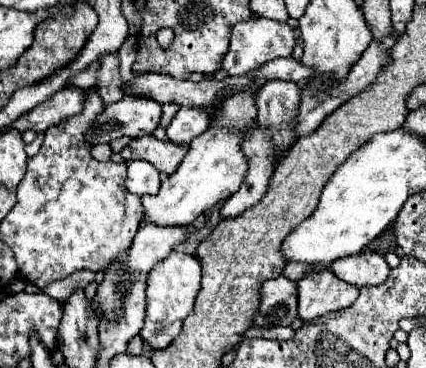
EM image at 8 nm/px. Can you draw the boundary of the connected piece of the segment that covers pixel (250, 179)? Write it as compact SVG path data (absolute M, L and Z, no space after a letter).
M254 126L254 130L250 132L248 140L242 146L246 158L248 158L248 174L240 186L240 190L236 194L232 194L224 206L222 206L222 216L224 218L234 218L238 214L242 214L244 210L252 208L266 192L268 182L274 174L274 152L272 152L272 144L270 138L266 136L266 130L262 130L260 126Z

